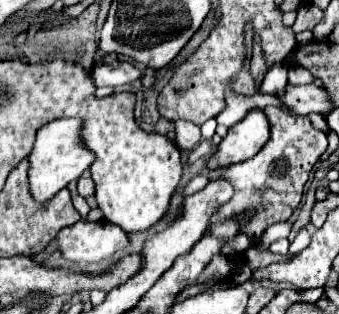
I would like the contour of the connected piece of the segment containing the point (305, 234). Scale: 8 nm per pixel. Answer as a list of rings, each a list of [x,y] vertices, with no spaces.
[[[304,226],[297,234],[297,238],[291,242],[289,246],[289,251],[286,255],[286,258],[291,258],[291,256],[295,255],[295,252],[299,252],[299,250],[303,250],[306,248],[311,242],[311,233],[309,231],[308,226]]]

